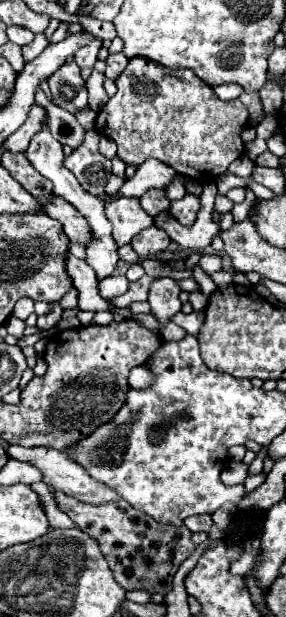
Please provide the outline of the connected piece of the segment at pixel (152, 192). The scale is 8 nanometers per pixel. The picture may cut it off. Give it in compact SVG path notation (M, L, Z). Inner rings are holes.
M148 189L148 191L140 197L140 205L142 205L142 209L144 209L146 213L150 213L150 215L154 217L154 215L158 215L160 211L168 209L170 199L166 197L164 189Z

